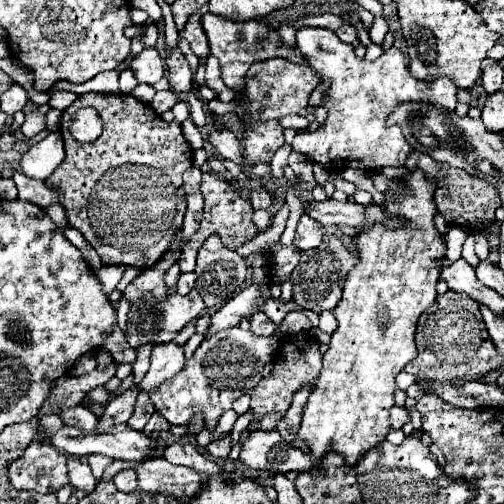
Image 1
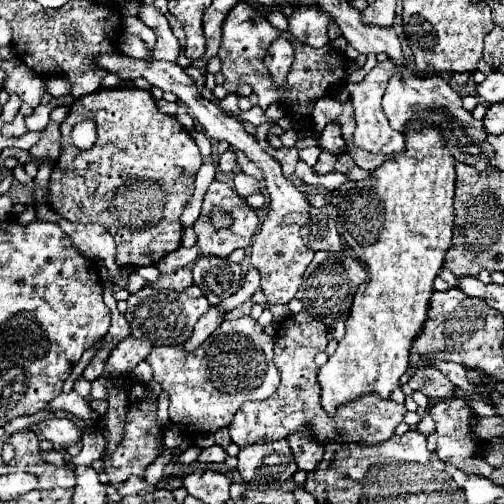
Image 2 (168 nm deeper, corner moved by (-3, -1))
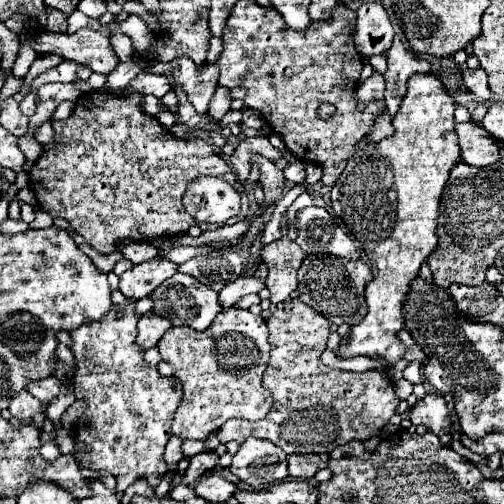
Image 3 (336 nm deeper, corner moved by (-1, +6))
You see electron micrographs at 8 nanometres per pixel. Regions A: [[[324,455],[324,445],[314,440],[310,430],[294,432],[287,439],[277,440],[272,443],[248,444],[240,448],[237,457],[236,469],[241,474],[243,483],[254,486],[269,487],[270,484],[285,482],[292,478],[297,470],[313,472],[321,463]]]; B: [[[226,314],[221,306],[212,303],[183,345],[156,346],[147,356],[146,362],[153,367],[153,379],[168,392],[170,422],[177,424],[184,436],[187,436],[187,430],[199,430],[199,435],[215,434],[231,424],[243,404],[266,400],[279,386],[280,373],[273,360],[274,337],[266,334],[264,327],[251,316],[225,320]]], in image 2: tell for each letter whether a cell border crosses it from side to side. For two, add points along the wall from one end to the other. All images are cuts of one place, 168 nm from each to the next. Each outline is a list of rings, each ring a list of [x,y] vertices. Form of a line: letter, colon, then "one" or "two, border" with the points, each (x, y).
A: two, border (287, 439), (286, 441), (292, 453), (294, 463), (298, 469)
B: two, border (225, 320), (203, 343), (192, 350), (186, 350), (181, 345)

